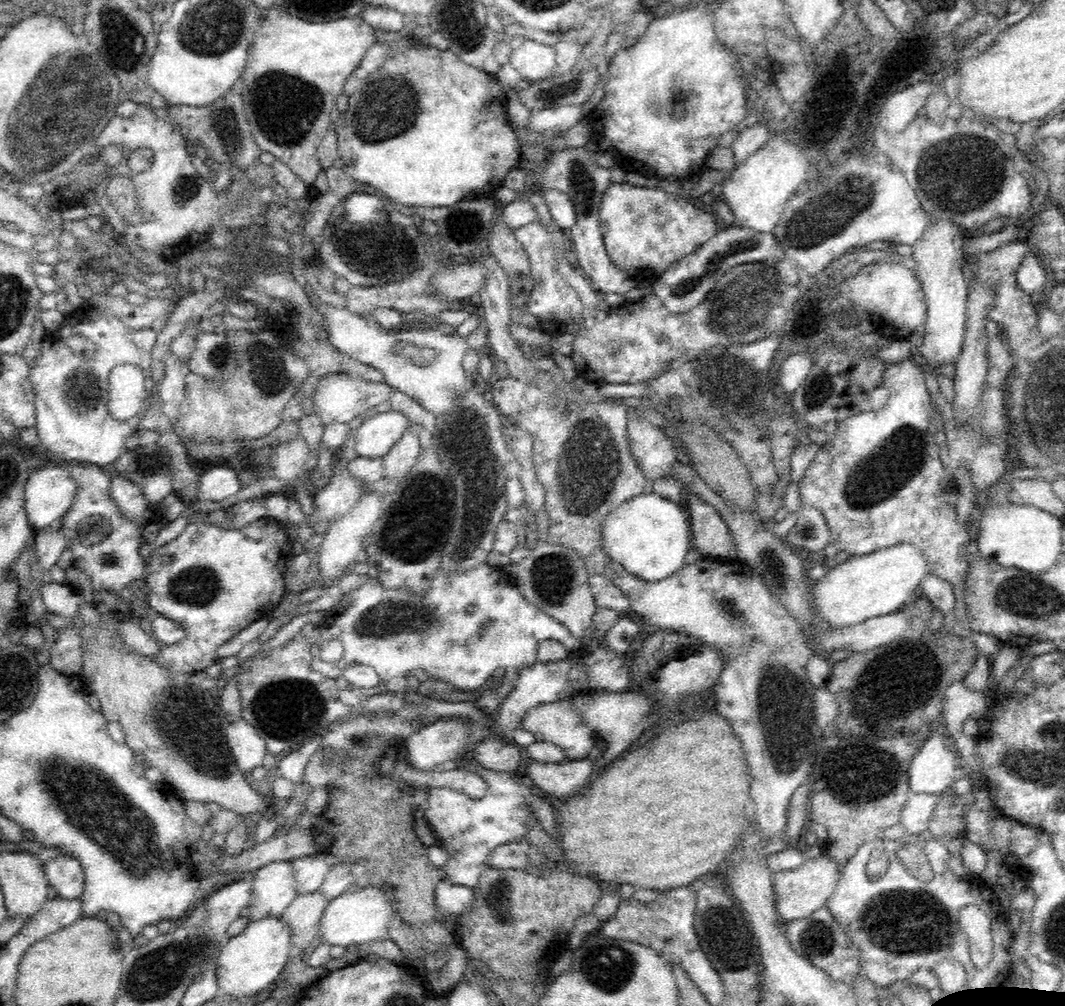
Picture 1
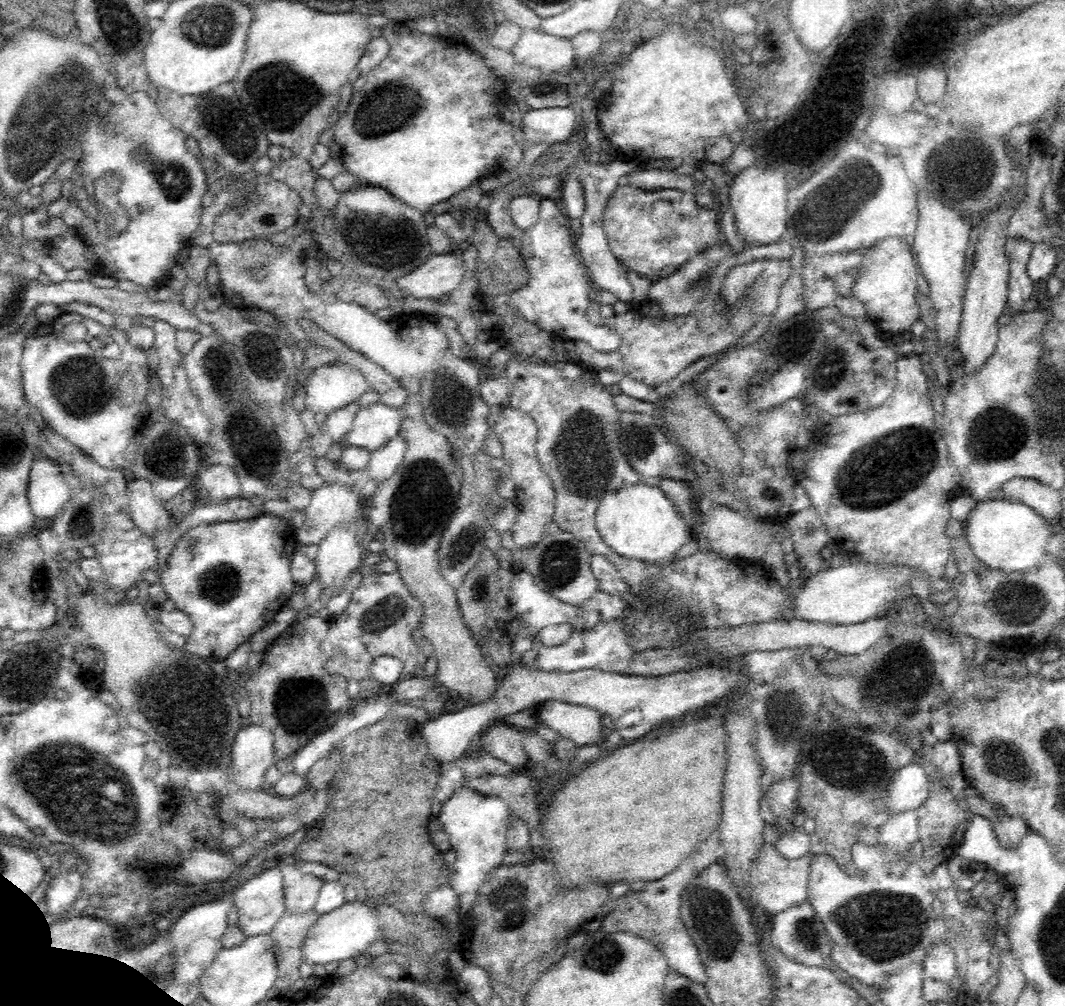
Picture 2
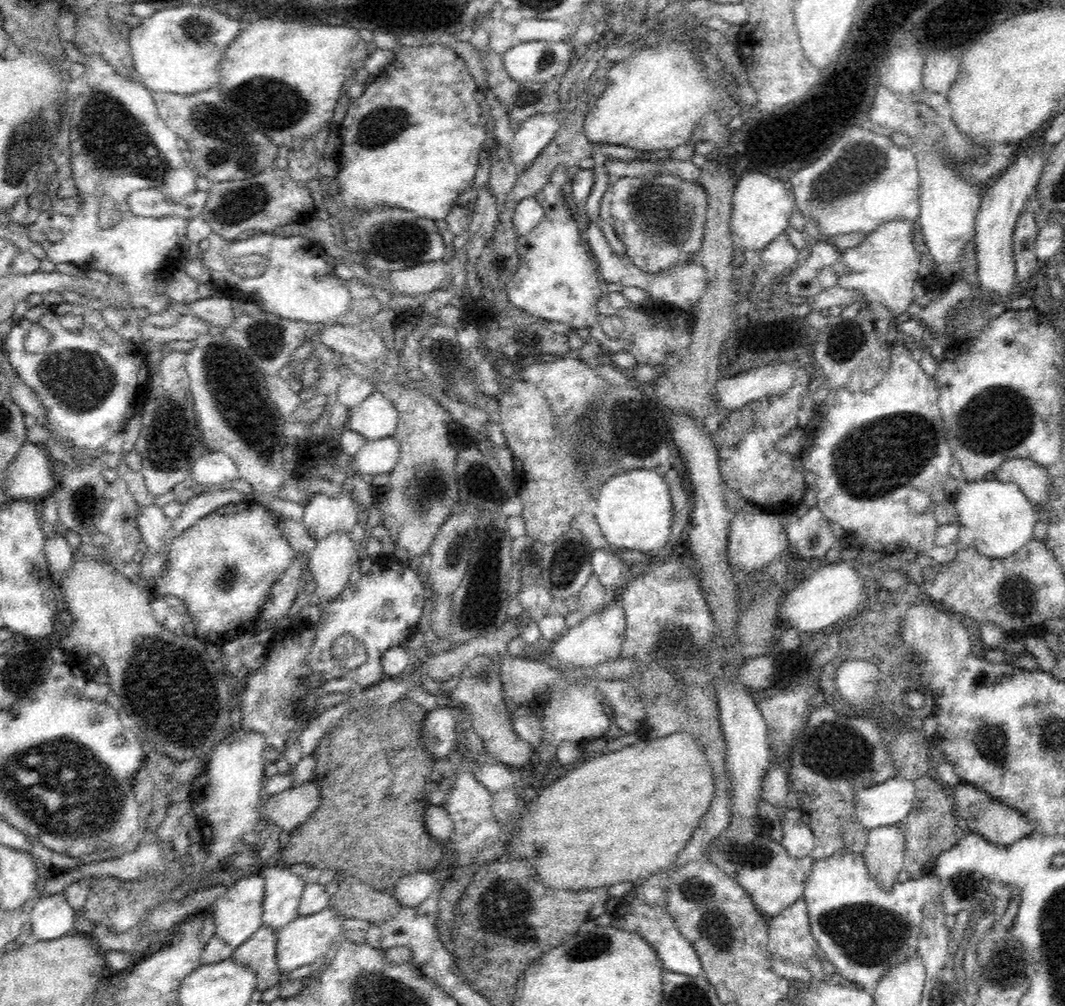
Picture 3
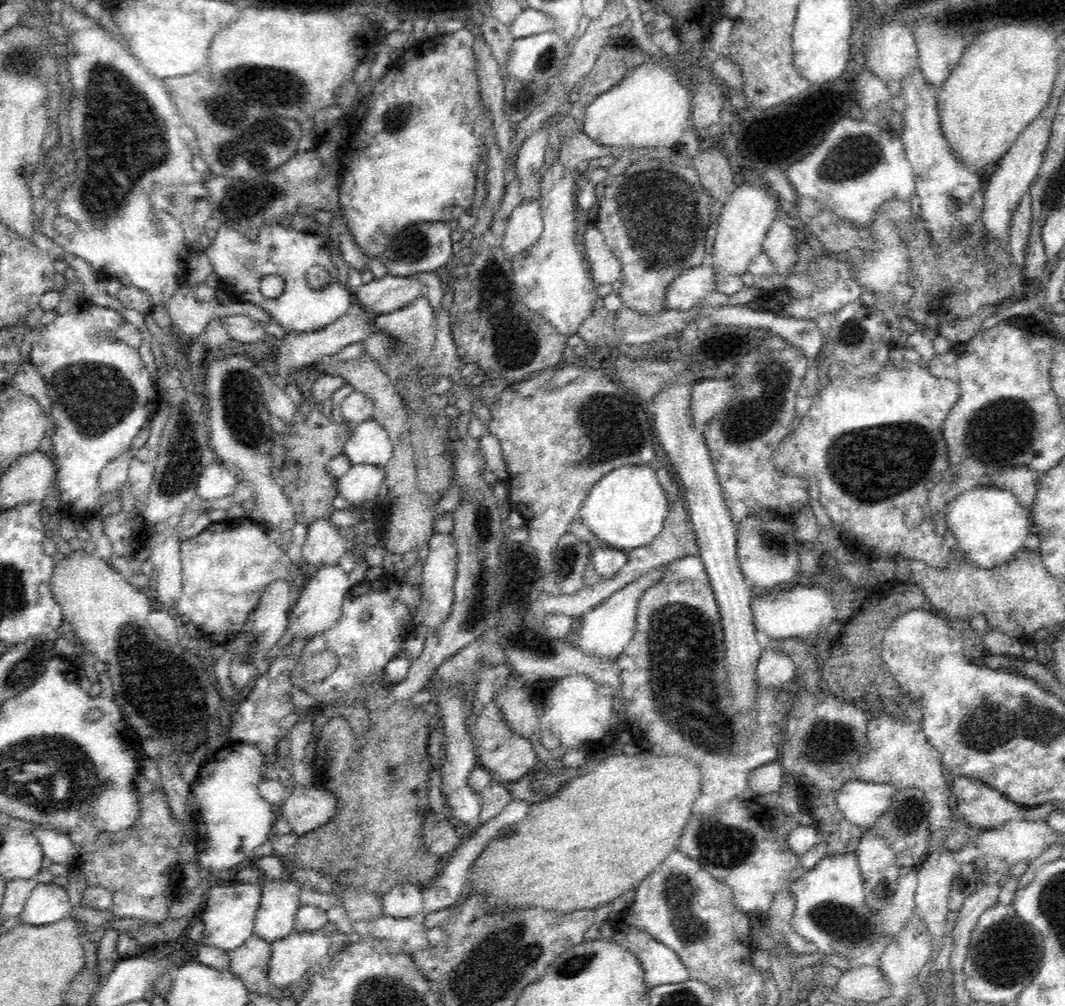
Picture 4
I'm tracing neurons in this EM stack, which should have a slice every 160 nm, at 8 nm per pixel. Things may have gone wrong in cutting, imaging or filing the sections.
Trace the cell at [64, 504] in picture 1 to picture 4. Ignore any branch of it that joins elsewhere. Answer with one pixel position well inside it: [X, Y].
[29, 478]

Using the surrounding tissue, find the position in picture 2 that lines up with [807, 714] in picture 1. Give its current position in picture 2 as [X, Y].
[803, 712]

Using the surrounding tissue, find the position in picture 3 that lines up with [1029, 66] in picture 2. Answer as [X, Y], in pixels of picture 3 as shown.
[1041, 65]

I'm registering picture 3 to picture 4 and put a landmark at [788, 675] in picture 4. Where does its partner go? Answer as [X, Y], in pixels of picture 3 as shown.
[788, 673]

